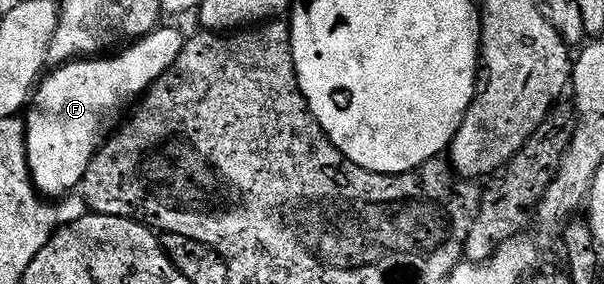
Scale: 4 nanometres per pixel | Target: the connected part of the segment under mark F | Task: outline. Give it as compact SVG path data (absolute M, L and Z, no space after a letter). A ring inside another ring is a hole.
M159 26L157 31L145 35L143 39L135 39L117 53L110 53L105 57L83 57L55 66L54 72L50 76L47 74L37 84L24 115L26 156L35 191L46 197L65 197L81 184L84 173L88 173L92 157L119 126L123 118L122 110L126 106L129 108L135 100L145 95L146 90L174 64L176 57L180 57L184 35L176 28L166 26Z

